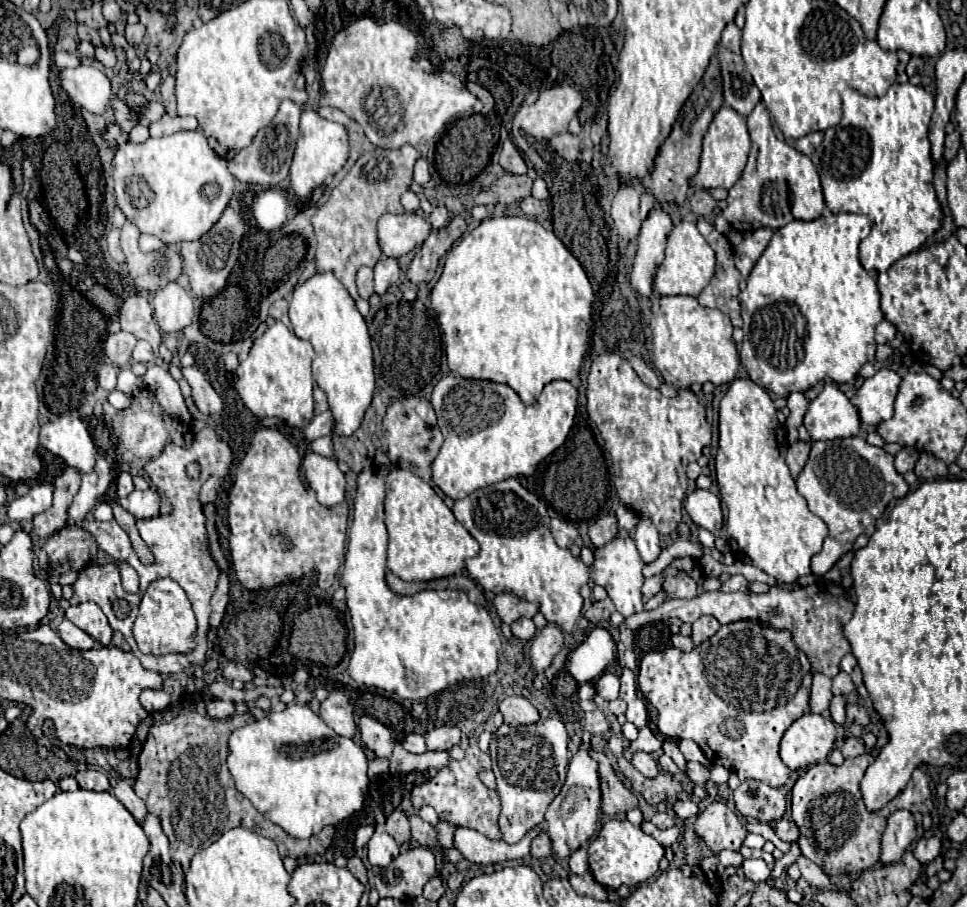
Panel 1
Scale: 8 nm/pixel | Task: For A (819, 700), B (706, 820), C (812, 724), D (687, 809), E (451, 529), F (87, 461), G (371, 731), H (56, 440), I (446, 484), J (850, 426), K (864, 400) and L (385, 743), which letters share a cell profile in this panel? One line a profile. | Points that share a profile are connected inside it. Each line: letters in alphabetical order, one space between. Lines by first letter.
A
B
C
D
E
F H
G L
I
J
K

